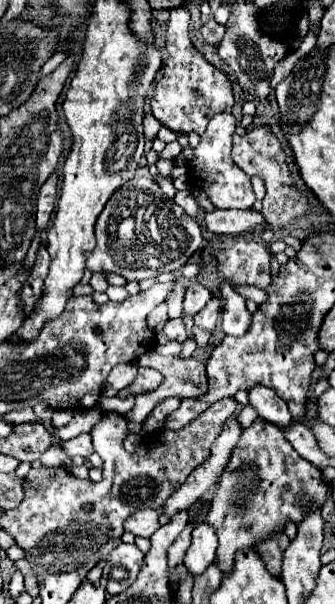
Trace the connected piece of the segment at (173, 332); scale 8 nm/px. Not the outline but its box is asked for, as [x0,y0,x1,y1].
[162,318,186,342]

